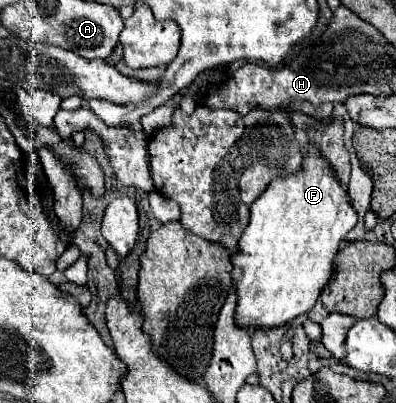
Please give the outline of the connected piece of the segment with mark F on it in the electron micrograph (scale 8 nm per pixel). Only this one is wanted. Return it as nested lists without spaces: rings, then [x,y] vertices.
[[[306,145],[300,171],[284,177],[274,177],[250,207],[250,223],[238,241],[238,253],[232,257],[232,285],[236,289],[236,323],[246,329],[276,329],[298,315],[310,313],[324,285],[334,273],[334,257],[346,239],[346,233],[356,225],[356,211],[350,203],[348,189],[338,181],[334,167],[324,159],[320,149]]]

